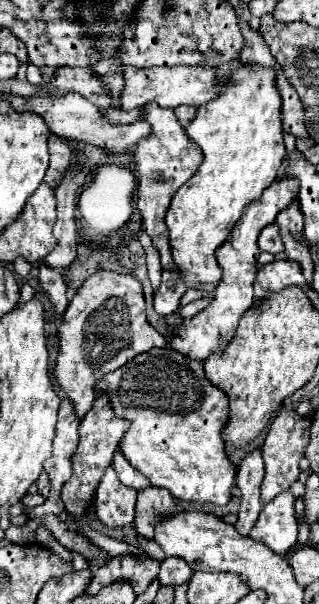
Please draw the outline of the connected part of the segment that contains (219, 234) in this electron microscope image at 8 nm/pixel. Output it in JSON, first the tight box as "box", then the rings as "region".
{"box":[155,64,287,316],"region":[[[241,64],[219,84],[217,98],[203,104],[189,122],[187,136],[203,150],[205,160],[195,176],[177,190],[165,216],[173,260],[181,272],[163,272],[163,302],[155,300],[155,304],[165,308],[165,316],[179,308],[179,298],[185,290],[197,288],[209,296],[221,280],[221,268],[213,256],[215,250],[227,240],[243,208],[261,198],[261,192],[275,180],[287,154],[281,128],[281,104],[273,68]]]}

